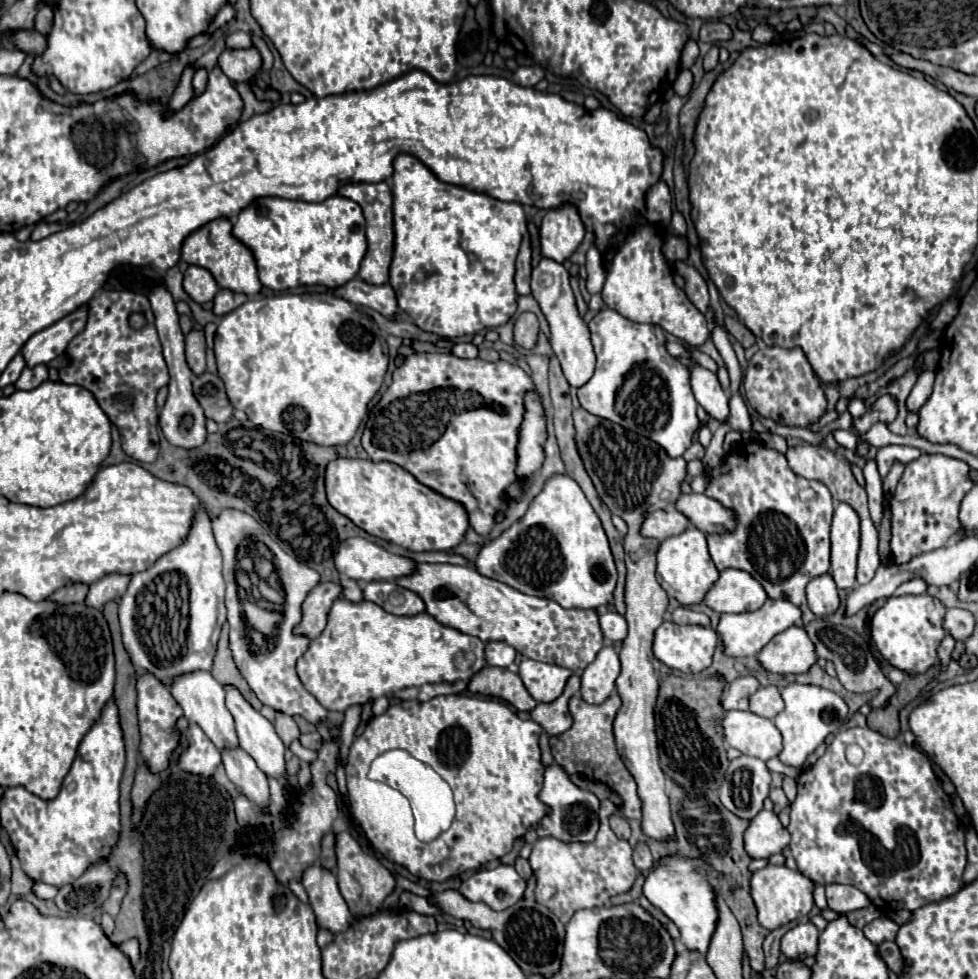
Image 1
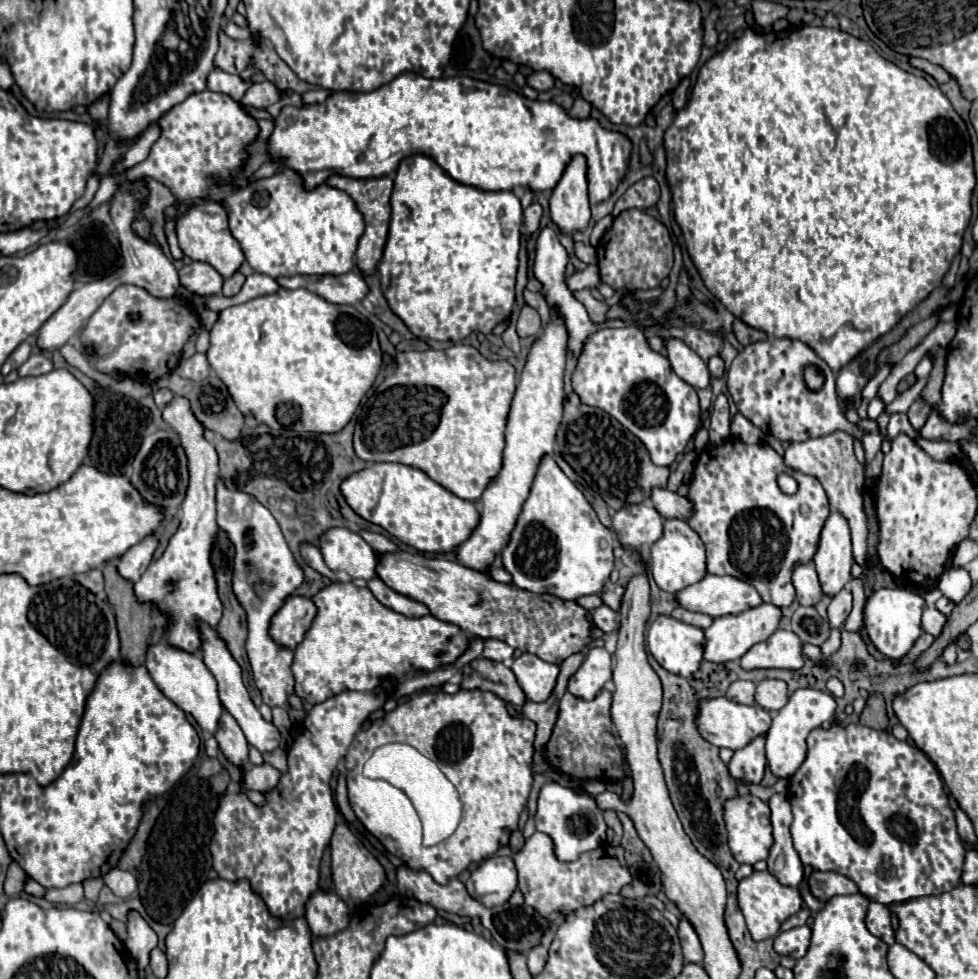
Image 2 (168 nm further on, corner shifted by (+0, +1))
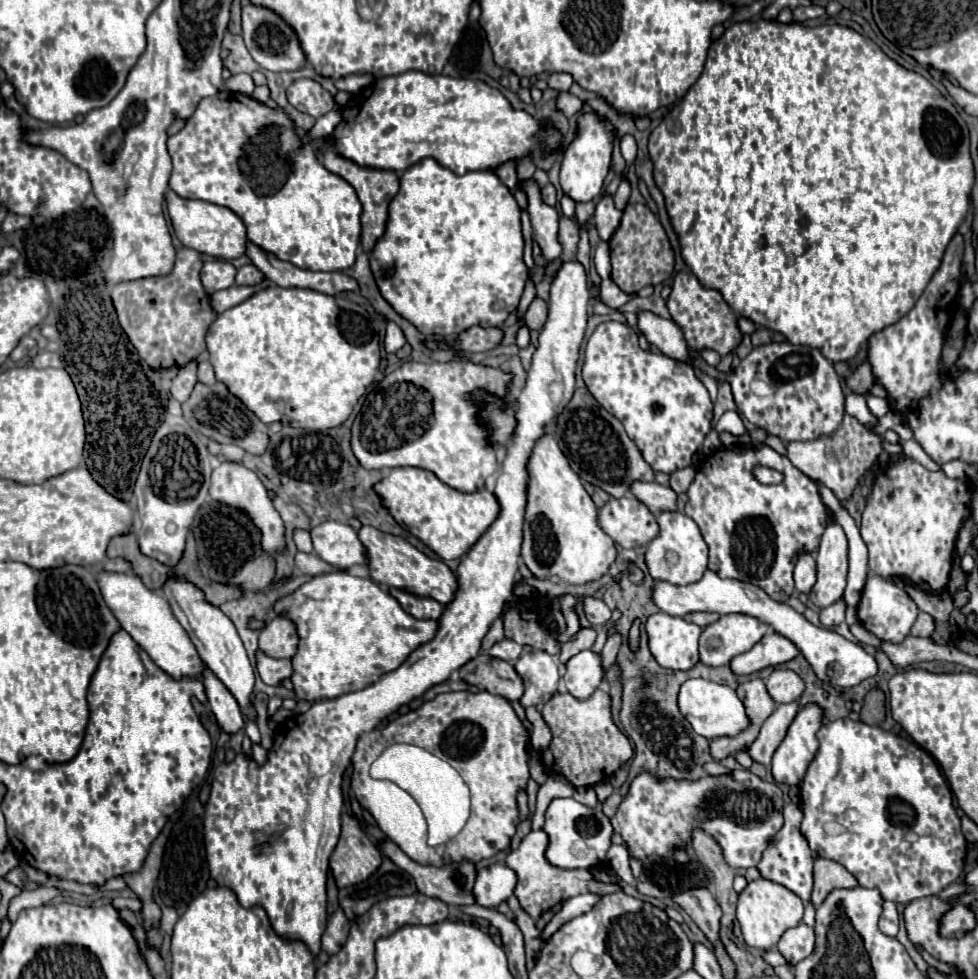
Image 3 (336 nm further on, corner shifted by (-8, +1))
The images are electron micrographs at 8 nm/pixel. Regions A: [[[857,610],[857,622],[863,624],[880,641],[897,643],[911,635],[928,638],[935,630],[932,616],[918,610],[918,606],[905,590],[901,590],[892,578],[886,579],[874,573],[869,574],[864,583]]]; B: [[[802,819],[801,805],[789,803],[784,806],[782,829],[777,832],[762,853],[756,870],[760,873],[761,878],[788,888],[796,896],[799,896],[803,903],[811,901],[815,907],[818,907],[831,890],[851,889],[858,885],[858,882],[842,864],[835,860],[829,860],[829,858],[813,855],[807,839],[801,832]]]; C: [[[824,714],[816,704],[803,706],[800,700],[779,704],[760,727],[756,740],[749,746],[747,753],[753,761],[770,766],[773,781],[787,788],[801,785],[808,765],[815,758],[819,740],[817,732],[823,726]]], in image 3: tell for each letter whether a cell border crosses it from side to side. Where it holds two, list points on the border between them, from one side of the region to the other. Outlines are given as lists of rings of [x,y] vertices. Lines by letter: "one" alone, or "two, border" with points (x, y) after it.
A: two, border (920, 611), (909, 629), (910, 635)
B: two, border (815, 856), (812, 862), (811, 900)
C: two, border (801, 705), (787, 728), (784, 737), (773, 751), (770, 765)

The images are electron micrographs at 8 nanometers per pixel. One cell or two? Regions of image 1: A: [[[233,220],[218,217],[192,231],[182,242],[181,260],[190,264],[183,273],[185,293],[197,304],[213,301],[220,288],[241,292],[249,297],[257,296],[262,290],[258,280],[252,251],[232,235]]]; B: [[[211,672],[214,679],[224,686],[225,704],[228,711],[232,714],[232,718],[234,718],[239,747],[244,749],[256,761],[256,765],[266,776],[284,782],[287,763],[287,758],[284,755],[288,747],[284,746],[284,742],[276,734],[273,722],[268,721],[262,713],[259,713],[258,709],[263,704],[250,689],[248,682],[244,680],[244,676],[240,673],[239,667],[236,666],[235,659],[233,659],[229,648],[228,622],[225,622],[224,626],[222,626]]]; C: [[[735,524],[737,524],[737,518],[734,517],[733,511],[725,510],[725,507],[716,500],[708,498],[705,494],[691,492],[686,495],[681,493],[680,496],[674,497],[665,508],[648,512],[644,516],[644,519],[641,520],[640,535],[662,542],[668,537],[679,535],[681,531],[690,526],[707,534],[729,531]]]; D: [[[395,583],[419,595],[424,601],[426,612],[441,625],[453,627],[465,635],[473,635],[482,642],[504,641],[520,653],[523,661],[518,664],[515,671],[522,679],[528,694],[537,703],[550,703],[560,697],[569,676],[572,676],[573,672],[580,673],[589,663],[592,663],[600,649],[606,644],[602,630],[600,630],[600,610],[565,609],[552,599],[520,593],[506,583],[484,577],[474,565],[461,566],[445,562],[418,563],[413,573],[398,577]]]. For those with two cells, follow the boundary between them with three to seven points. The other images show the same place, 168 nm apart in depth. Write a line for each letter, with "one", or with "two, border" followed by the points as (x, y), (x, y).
A: two, border (190, 264), (203, 266), (221, 287)
B: two, border (222, 685), (232, 684), (257, 709)
C: two, border (672, 502), (672, 505), (690, 525)
D: two, border (523, 658), (528, 657), (541, 662), (559, 664), (572, 672)

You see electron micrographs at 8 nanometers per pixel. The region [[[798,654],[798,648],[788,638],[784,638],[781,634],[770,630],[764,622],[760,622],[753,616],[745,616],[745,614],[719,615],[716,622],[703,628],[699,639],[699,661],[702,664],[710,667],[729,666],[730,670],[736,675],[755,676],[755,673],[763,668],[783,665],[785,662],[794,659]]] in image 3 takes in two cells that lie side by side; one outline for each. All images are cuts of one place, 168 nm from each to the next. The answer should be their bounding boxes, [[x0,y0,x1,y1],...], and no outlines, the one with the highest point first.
[[699,613,769,667],[729,630,798,677]]

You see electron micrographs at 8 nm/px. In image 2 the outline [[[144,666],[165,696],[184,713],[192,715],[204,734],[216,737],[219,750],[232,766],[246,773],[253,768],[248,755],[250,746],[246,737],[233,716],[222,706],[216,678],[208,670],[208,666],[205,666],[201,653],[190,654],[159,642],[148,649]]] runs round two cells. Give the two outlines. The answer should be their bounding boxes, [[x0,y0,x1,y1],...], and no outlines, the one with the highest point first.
[[144,643,225,736],[213,709,253,773]]

